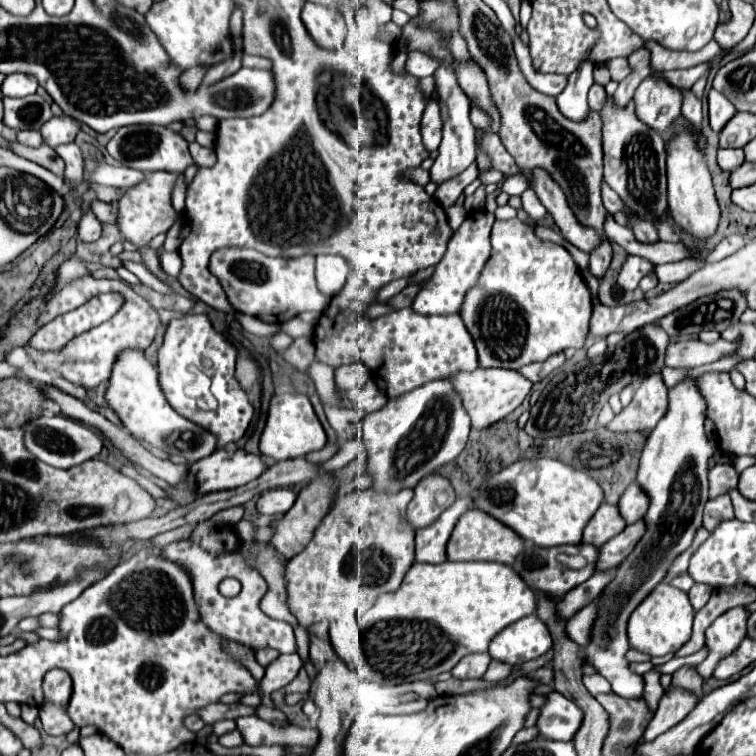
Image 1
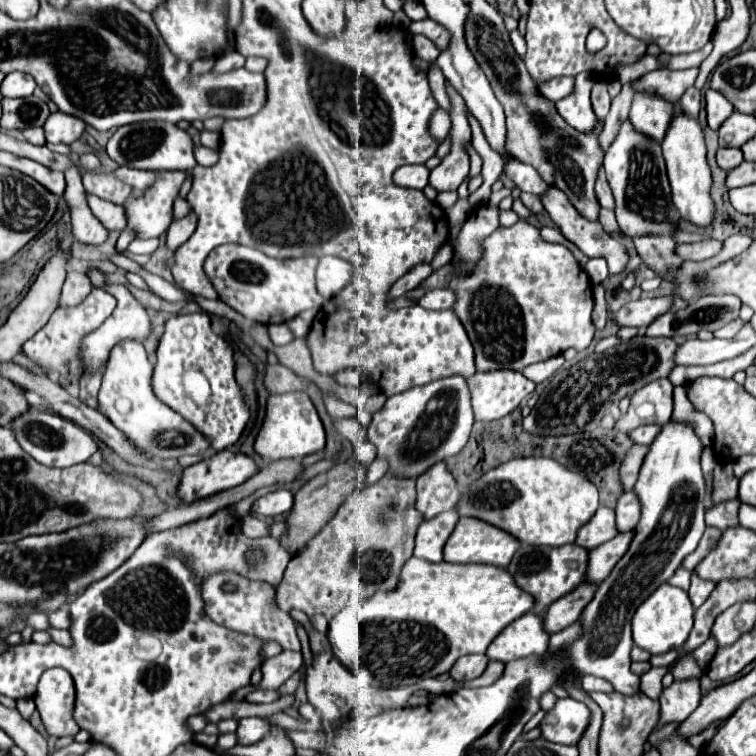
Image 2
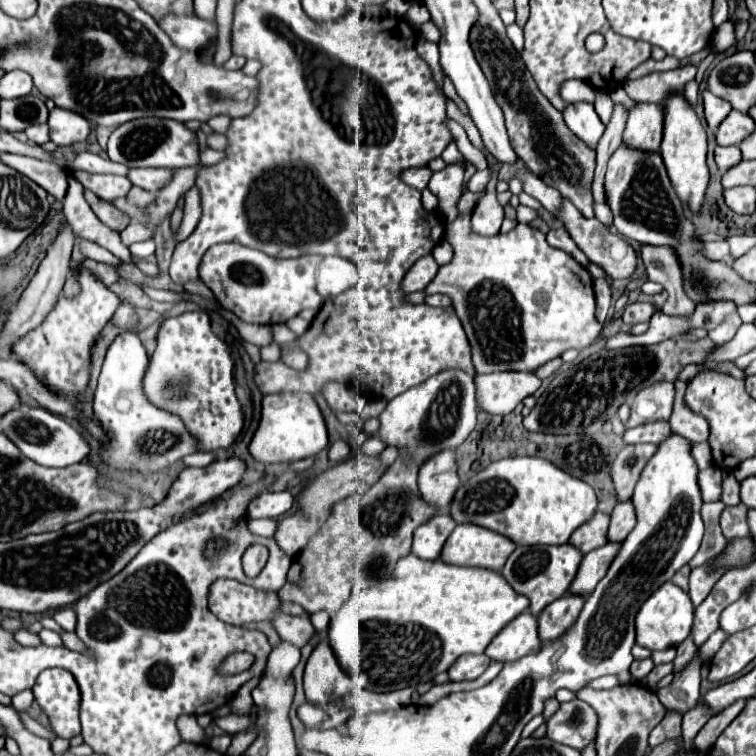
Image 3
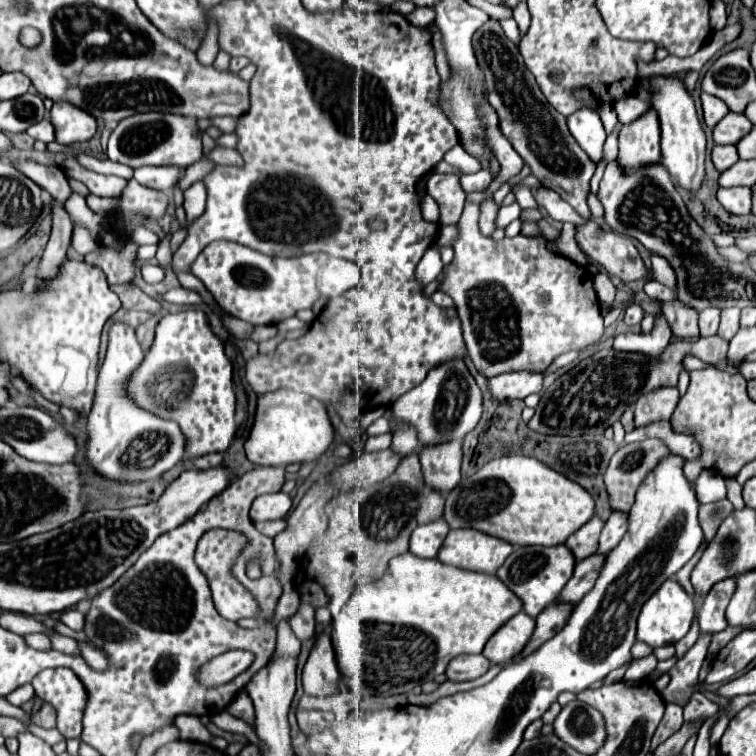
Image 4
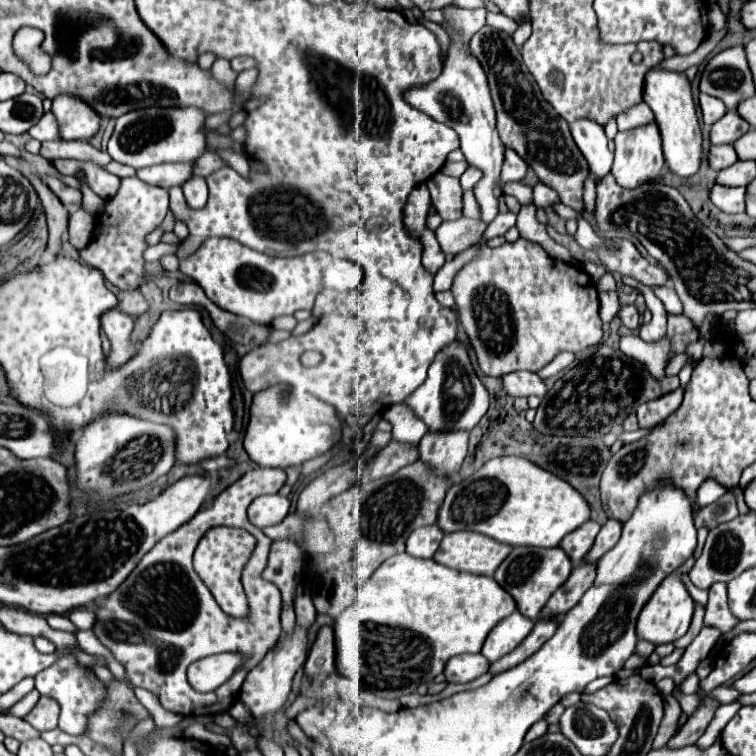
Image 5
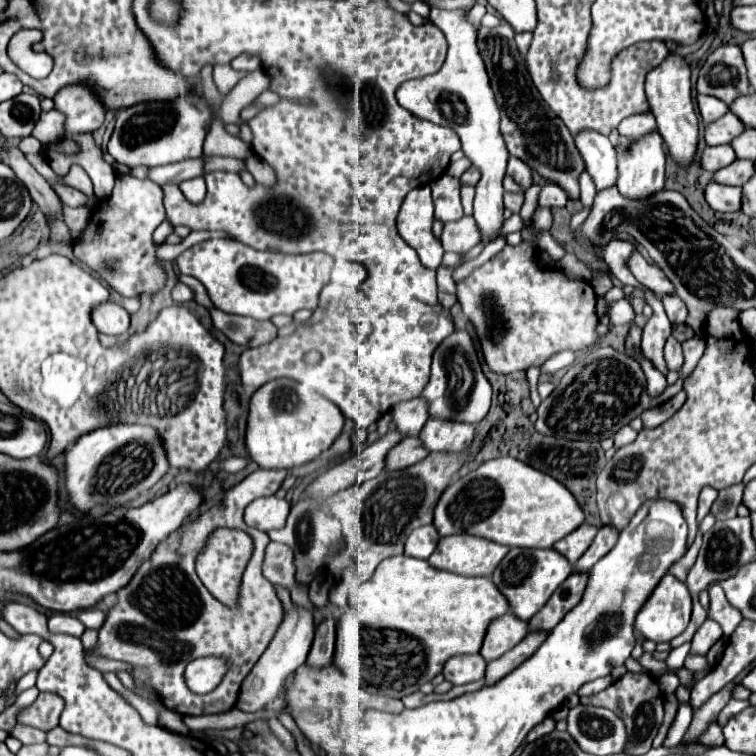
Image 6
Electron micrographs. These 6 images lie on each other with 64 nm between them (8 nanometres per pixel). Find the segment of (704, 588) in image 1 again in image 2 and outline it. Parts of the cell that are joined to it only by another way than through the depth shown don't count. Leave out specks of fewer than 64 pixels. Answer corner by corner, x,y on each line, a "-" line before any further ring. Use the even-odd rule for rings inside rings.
692,572
692,582
690,582
690,600
694,606
702,606
706,602
706,598
710,596
710,592
714,590
714,582
710,580
702,580
696,572

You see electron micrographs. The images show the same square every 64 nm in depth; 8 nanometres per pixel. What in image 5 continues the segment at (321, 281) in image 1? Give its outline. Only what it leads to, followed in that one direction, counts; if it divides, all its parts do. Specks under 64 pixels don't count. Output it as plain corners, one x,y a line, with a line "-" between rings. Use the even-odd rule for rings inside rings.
334,260
322,276
324,288
336,288
336,290
352,290
358,288
364,280
364,270
356,262
348,260

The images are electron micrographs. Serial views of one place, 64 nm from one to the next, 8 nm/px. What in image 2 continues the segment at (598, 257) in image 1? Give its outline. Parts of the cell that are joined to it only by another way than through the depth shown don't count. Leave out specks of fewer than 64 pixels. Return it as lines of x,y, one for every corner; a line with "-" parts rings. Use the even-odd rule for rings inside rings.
600,258
588,260
588,264
584,266
584,270
588,272
588,276
590,276
590,280
592,280
594,284
604,282
604,276
608,276
608,266
606,266
604,260
600,260

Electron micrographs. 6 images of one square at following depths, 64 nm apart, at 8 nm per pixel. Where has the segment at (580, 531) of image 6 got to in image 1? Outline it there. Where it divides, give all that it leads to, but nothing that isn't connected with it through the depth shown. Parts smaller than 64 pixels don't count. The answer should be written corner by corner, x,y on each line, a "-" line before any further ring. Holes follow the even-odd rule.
602,504
596,510
596,516
592,516
590,524
584,528
582,544
592,544
592,546
600,548
610,538
614,538
616,534
620,534
624,526
626,524
620,520
618,508
612,506
612,504

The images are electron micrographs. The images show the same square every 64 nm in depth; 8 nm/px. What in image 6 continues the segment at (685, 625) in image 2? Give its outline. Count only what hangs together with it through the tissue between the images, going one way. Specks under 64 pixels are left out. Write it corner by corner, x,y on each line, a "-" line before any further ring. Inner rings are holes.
666,574
658,582
658,586
650,594
650,598
644,602
640,612
636,614
634,628
648,640
670,642
672,638
676,638
678,634
682,634
686,630
686,626
690,622
690,610
692,610
692,598
690,598
686,584
680,582
678,578
674,578
672,574

